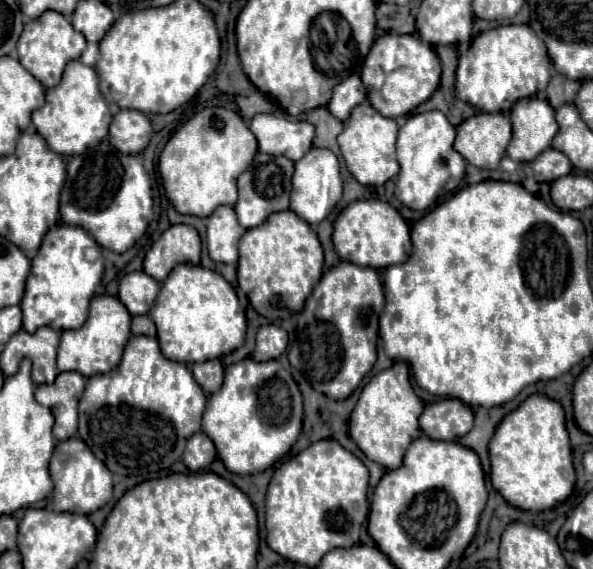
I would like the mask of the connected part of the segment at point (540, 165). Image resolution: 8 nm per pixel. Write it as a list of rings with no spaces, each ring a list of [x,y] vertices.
[[[548,148],[532,162],[532,170],[536,182],[554,182],[560,176],[570,174],[572,164],[568,162],[568,156],[562,154],[560,150]]]

